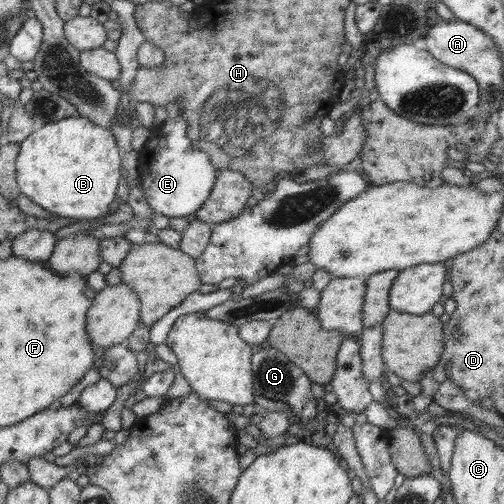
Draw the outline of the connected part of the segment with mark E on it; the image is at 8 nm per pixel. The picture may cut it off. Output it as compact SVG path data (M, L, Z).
M182 114L166 119L150 129L150 137L138 153L137 170L142 191L153 215L164 214L169 218L178 218L195 214L208 200L218 180L218 168L214 167L208 155L194 149L193 141L188 137L188 128L188 121Z

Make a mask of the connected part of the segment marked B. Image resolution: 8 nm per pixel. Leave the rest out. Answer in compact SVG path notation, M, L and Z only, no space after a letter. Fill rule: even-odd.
M71 117L43 125L24 139L20 146L15 162L20 193L53 215L77 220L99 218L107 215L114 200L119 200L125 177L122 176L123 167L117 140L110 129L96 126L84 117Z

